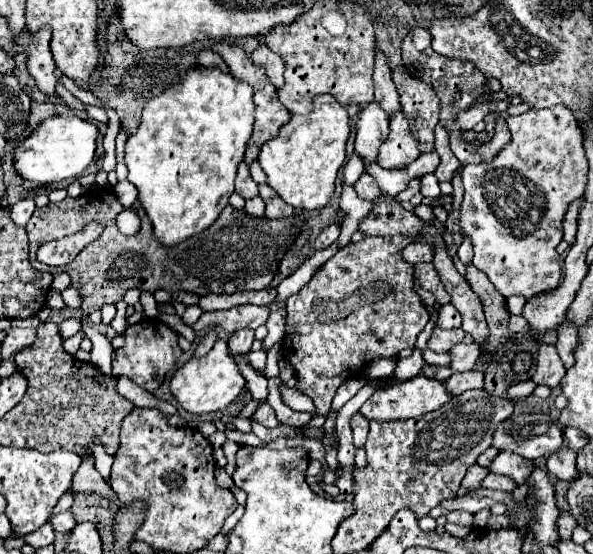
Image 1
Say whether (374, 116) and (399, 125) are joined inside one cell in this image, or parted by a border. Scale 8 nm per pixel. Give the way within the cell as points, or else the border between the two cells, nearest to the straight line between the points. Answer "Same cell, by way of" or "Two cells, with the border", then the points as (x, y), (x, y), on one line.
Two cells, with the border (376, 162), (377, 150), (379, 150), (381, 142), (384, 142), (385, 134), (387, 134), (389, 129), (389, 114)

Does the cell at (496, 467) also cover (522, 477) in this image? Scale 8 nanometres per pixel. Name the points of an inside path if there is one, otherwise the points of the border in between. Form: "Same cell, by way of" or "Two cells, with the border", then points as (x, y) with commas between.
Same cell, by way of (509, 469)

